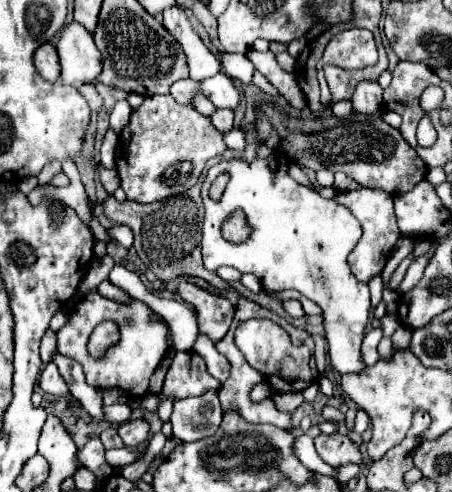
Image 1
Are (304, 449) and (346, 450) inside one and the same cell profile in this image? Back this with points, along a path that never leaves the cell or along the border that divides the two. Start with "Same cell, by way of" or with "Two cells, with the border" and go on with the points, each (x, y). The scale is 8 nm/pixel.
Two cells, with the border (314, 440), (314, 445), (317, 454), (319, 455), (319, 458), (321, 458), (323, 462), (329, 464), (329, 466), (335, 467), (337, 469)

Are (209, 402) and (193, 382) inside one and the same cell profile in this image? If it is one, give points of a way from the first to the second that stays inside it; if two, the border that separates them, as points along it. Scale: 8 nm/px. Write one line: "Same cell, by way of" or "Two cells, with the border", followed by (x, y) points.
Two cells, with the border (174, 401), (190, 397), (199, 397), (205, 394), (205, 392), (211, 390), (218, 391)

